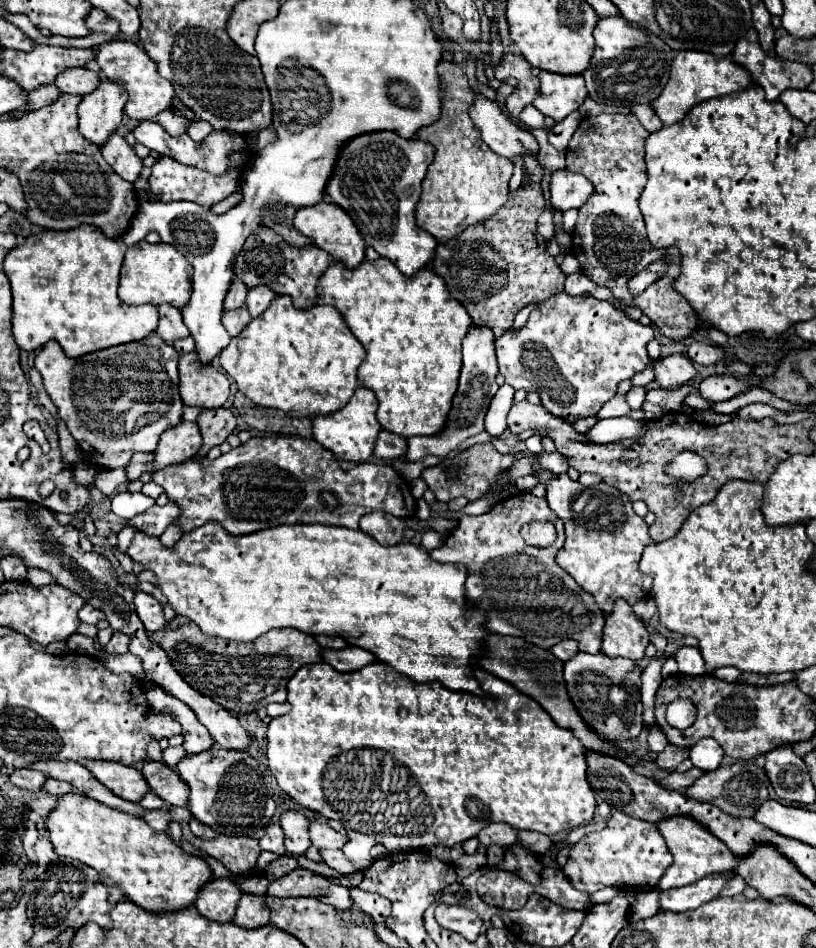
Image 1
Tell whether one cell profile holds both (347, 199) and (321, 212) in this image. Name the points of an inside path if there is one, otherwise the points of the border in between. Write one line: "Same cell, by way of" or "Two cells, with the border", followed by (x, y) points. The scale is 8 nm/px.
Two cells, with the border (325, 198), (329, 202), (342, 207), (350, 215), (352, 221), (356, 224), (357, 230), (363, 235), (367, 246)

